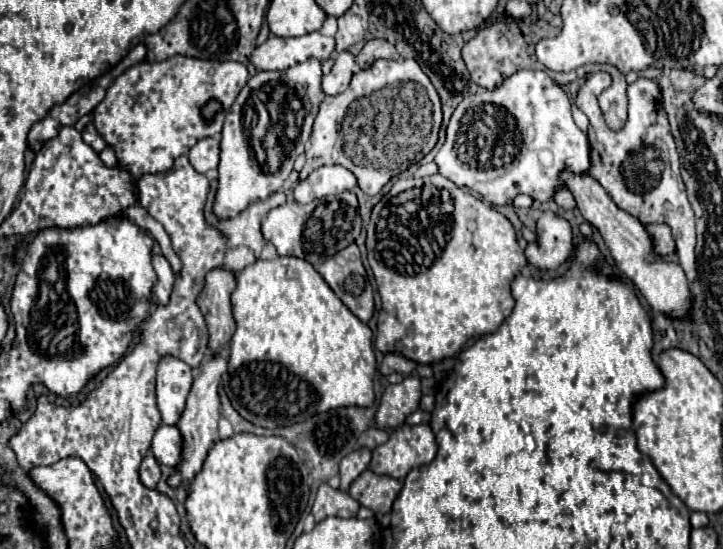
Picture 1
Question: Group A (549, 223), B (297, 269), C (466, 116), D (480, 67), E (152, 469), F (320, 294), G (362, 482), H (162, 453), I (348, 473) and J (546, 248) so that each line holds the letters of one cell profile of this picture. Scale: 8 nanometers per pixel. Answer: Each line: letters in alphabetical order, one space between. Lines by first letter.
A J
B F
C
D
E
G
H
I

